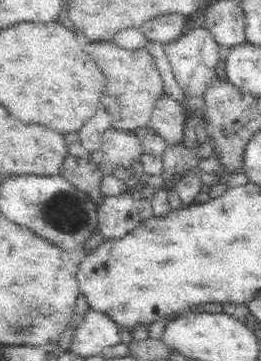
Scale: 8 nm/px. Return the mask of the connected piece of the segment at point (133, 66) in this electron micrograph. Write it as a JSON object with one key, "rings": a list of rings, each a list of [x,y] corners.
{"rings":[[[91,42],[83,46],[83,50],[99,64],[99,68],[105,72],[107,78],[107,96],[111,96],[117,104],[107,106],[111,118],[113,118],[113,128],[133,132],[135,128],[146,126],[149,122],[155,102],[165,95],[163,88],[163,78],[153,64],[153,56],[145,50],[123,50],[113,42]]]}

